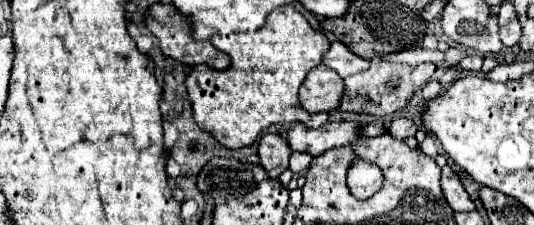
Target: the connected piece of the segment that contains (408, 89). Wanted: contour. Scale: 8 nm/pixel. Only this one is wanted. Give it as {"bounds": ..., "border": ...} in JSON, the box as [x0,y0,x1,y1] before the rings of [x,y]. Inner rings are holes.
{"bounds":[339,59,435,117],"border":[[[381,59],[371,61],[371,67],[367,71],[361,71],[357,75],[351,75],[345,79],[345,91],[341,97],[341,105],[339,109],[343,111],[353,111],[353,113],[367,113],[373,117],[387,117],[399,109],[403,109],[407,105],[407,101],[411,99],[411,95],[423,87],[423,83],[427,83],[427,79],[431,79],[435,71],[435,65],[419,65],[419,67],[411,67],[405,63],[387,63]],[[391,77],[399,77],[399,87],[397,89],[389,89],[387,81]]]}

